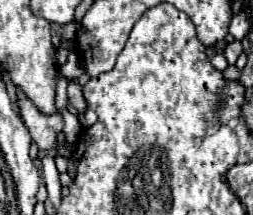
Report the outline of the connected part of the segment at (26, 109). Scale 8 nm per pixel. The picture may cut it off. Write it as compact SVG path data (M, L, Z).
M21 95L17 99L21 117L33 137L33 141L39 145L39 149L51 149L57 145L57 133L63 129L63 115L61 111L45 117L45 113L41 113L33 101L29 101L25 95Z

